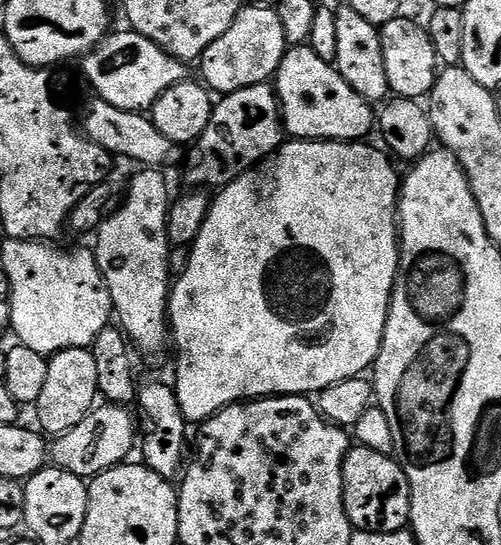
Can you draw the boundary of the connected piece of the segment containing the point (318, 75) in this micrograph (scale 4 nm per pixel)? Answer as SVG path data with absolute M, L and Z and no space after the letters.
M292 46L284 53L280 69L274 77L274 87L280 101L280 113L283 116L285 133L294 140L339 140L341 142L360 142L368 135L373 135L378 116L373 105L342 74L338 74L335 66L322 62L318 54L307 46Z

